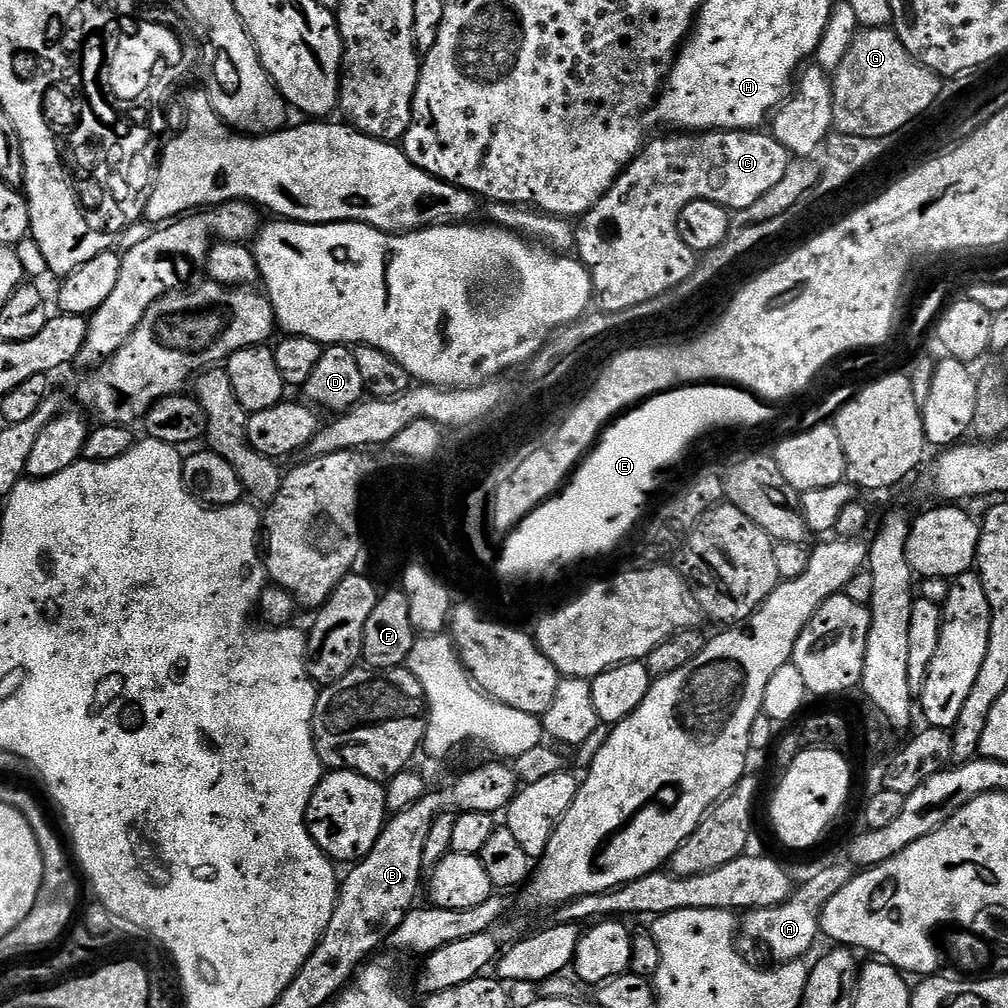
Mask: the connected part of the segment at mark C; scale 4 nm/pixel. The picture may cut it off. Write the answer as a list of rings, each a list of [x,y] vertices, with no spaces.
[[[713,130],[699,134],[668,135],[672,136],[664,136],[661,140],[649,139],[637,156],[628,163],[627,168],[624,169],[624,173],[616,179],[614,186],[610,186],[610,190],[606,190],[603,198],[586,215],[579,217],[578,223],[575,225],[574,248],[580,251],[578,259],[588,269],[588,273],[592,279],[595,303],[604,312],[624,311],[629,309],[630,306],[637,306],[638,303],[650,302],[652,298],[658,298],[662,294],[673,291],[686,278],[690,278],[691,272],[696,268],[698,256],[690,246],[686,246],[686,242],[682,242],[682,234],[678,234],[678,218],[682,214],[682,210],[686,210],[686,206],[690,206],[690,202],[694,202],[695,200],[715,200],[718,206],[729,210],[750,207],[754,205],[754,202],[758,202],[758,198],[762,194],[769,193],[785,177],[790,159],[789,151],[772,134],[764,130],[753,130],[751,132],[721,132]]]

